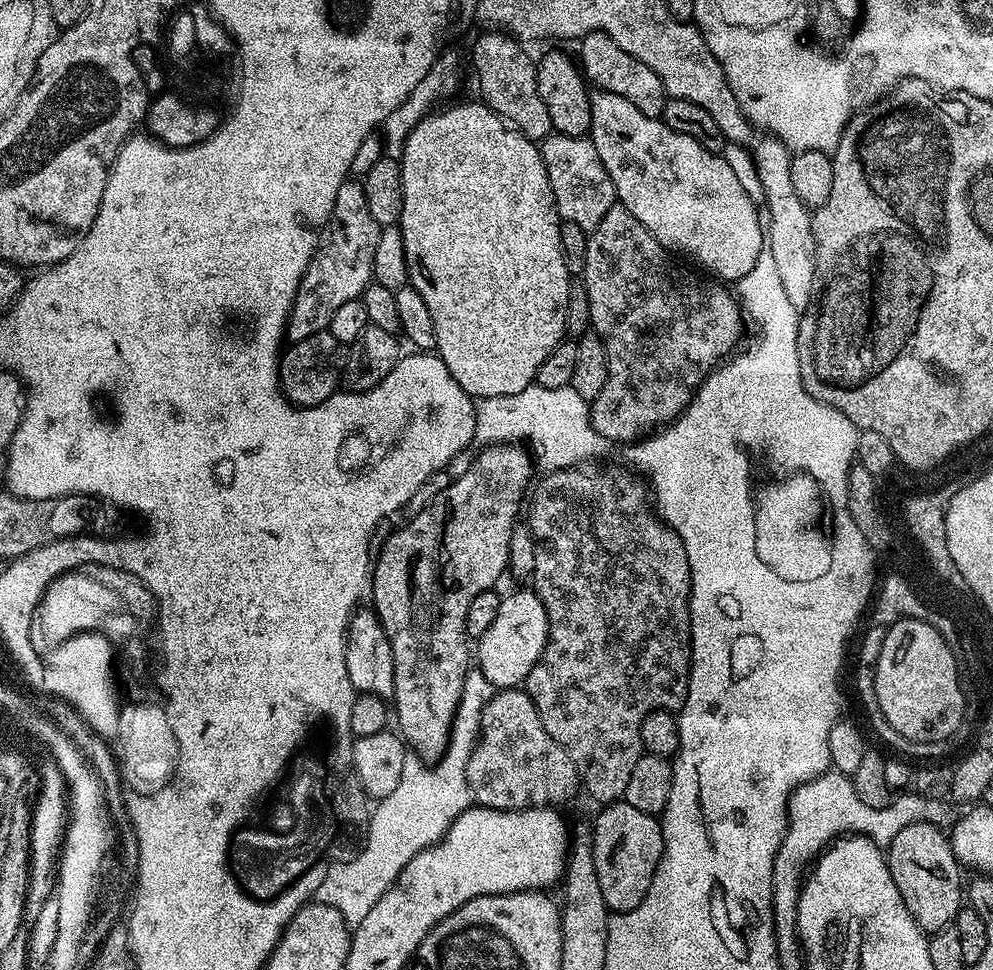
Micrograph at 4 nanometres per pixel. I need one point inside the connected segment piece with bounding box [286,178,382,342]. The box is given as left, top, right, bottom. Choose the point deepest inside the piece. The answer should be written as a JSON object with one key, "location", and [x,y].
{"location":[341,269]}

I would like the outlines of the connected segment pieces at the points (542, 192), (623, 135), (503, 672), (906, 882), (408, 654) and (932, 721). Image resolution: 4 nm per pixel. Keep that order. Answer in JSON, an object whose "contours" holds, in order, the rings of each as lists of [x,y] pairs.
{"contours":[[[[475,103],[456,104],[453,108],[442,109],[441,112],[428,112],[406,138],[405,150],[399,159],[402,214],[398,227],[402,234],[402,246],[406,250],[406,266],[411,287],[416,288],[418,294],[422,294],[426,310],[430,310],[430,318],[434,318],[435,351],[440,361],[448,367],[454,382],[458,382],[458,386],[462,386],[462,390],[469,396],[489,400],[495,396],[518,394],[533,387],[538,366],[542,366],[542,362],[546,362],[547,356],[550,355],[550,350],[554,350],[554,346],[558,346],[561,340],[565,339],[570,277],[560,237],[562,221],[556,209],[556,199],[537,141],[526,139],[518,129],[505,124],[503,118],[497,112],[491,112],[487,104]]],[[[596,90],[591,93],[591,97],[590,118],[592,119],[592,131],[590,139],[594,150],[598,150],[598,158],[602,158],[602,166],[606,166],[606,174],[610,174],[610,178],[614,182],[614,190],[616,191],[619,207],[624,208],[630,214],[634,214],[634,218],[638,218],[638,222],[642,222],[642,226],[646,226],[646,230],[650,230],[650,234],[654,234],[656,241],[664,248],[667,248],[669,252],[673,254],[681,252],[682,255],[689,256],[693,260],[693,262],[691,261],[693,265],[701,264],[705,268],[705,270],[703,269],[705,273],[711,274],[724,282],[729,282],[728,280],[738,282],[746,274],[750,274],[750,270],[756,265],[756,261],[761,259],[762,253],[765,251],[766,232],[762,227],[762,216],[756,213],[755,202],[748,197],[748,192],[744,189],[744,184],[740,181],[739,174],[723,160],[724,156],[719,152],[711,152],[706,149],[695,138],[687,136],[685,133],[674,131],[664,123],[663,119],[644,116],[642,110],[638,110],[638,106],[634,106],[634,102],[626,102],[626,98],[618,98],[618,94]]],[[[531,590],[505,595],[498,606],[498,614],[490,630],[482,634],[474,644],[474,660],[478,671],[490,682],[493,689],[503,690],[523,685],[530,670],[539,662],[548,645],[548,619],[542,602]]],[[[920,820],[917,824],[906,826],[906,830],[901,830],[886,846],[886,859],[890,874],[894,878],[894,886],[898,886],[898,894],[902,894],[902,902],[906,902],[906,910],[910,910],[918,926],[928,934],[949,927],[955,921],[962,906],[962,884],[960,888],[962,865],[956,859],[951,839],[940,832],[943,831],[937,825]]],[[[492,442],[476,456],[476,461],[453,482],[449,488],[444,488],[409,524],[404,524],[384,545],[380,548],[380,557],[375,557],[374,567],[370,572],[370,596],[372,592],[371,607],[376,613],[376,617],[382,622],[386,630],[386,638],[390,642],[390,650],[394,654],[394,724],[398,729],[405,745],[415,755],[419,756],[425,762],[435,762],[440,759],[448,750],[448,737],[452,735],[452,723],[456,720],[456,708],[460,704],[460,695],[464,689],[464,679],[470,671],[470,640],[464,631],[466,622],[466,610],[470,610],[470,602],[478,598],[478,594],[491,592],[497,587],[496,583],[500,580],[500,575],[506,572],[508,568],[508,555],[510,554],[510,538],[512,529],[518,523],[518,517],[521,515],[522,504],[520,508],[520,499],[529,491],[532,480],[532,468],[534,469],[534,460],[527,447],[521,446],[516,442]]],[[[902,620],[886,628],[882,650],[876,663],[876,701],[880,715],[905,736],[910,742],[936,744],[951,741],[948,732],[956,728],[958,713],[962,710],[964,699],[956,693],[955,675],[948,657],[948,650],[934,634],[934,626],[926,621]]]]}

